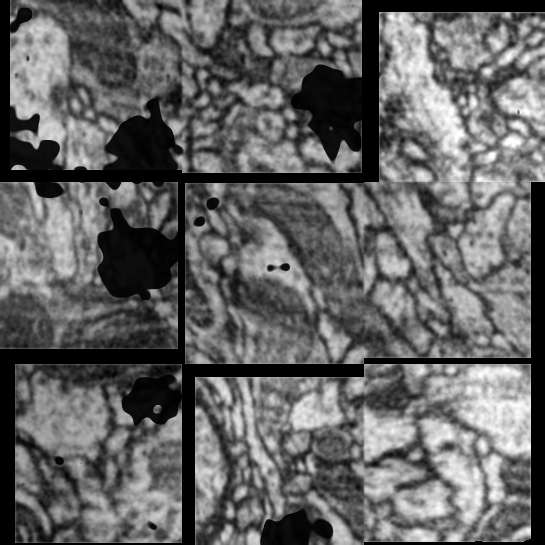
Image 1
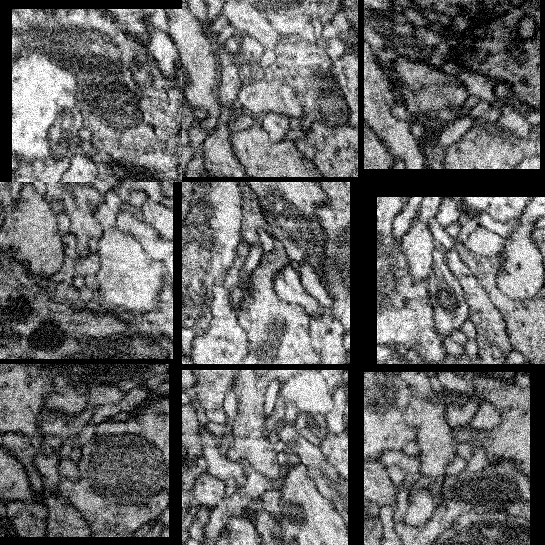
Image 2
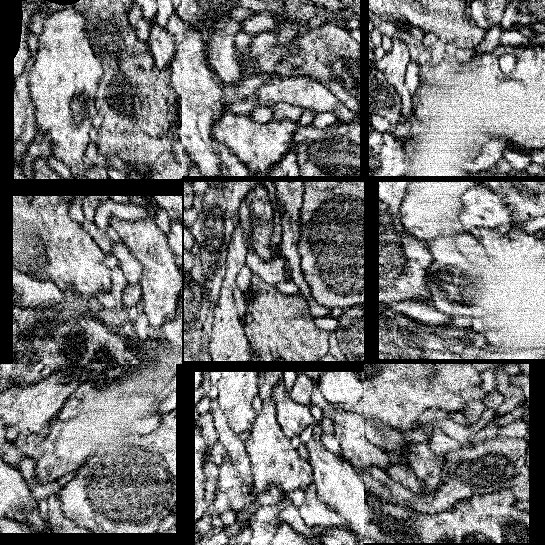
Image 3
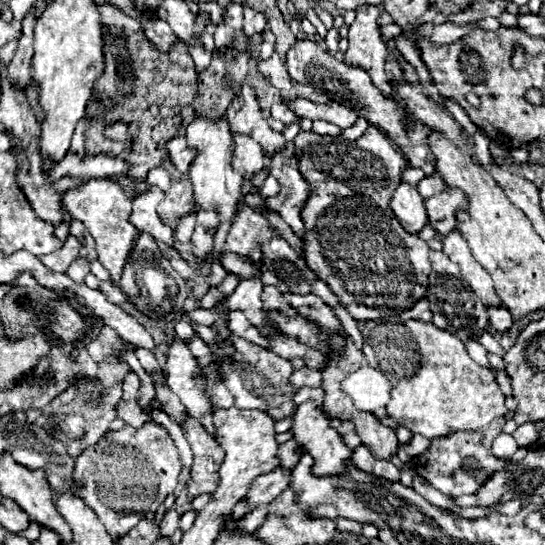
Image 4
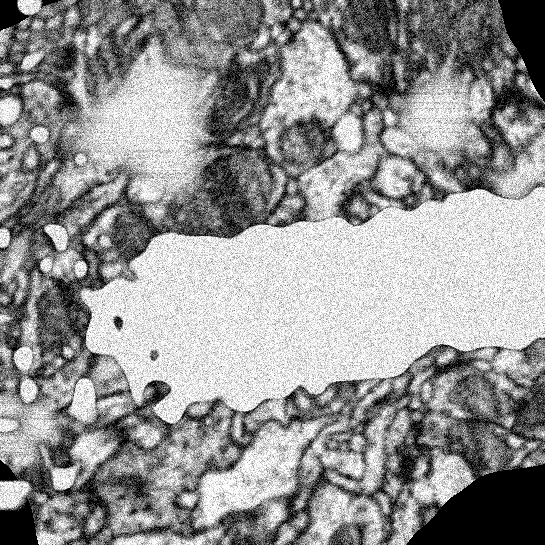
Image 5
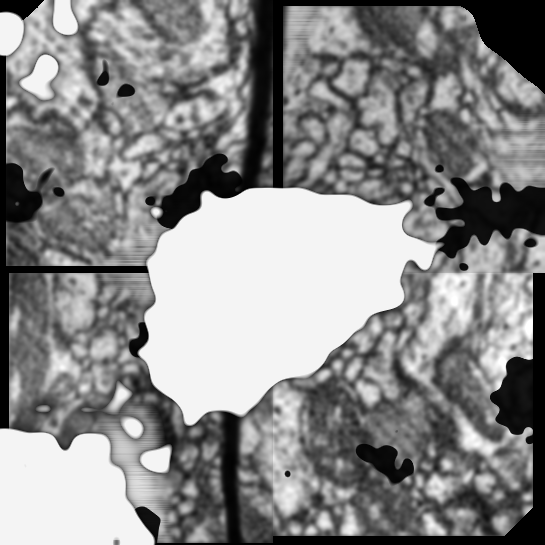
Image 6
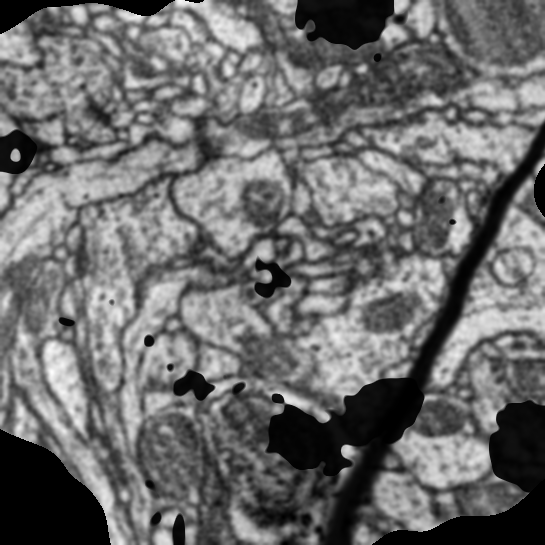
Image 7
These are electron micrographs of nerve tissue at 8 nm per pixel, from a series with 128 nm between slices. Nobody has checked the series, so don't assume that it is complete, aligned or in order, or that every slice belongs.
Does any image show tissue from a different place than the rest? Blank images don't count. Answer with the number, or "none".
7

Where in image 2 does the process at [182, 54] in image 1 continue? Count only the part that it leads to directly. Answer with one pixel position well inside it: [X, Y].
[160, 46]

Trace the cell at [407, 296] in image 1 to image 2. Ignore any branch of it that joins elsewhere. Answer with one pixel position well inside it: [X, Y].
[392, 312]

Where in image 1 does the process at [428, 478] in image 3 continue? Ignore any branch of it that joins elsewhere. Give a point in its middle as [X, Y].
[421, 501]

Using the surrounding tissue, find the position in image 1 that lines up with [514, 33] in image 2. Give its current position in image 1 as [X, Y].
[528, 80]

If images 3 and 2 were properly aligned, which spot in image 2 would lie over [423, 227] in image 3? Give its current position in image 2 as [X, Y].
[421, 244]

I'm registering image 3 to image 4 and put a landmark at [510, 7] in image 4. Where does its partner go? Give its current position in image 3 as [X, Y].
[500, 29]

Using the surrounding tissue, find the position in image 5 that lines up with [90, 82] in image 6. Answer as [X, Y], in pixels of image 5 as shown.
[407, 491]

